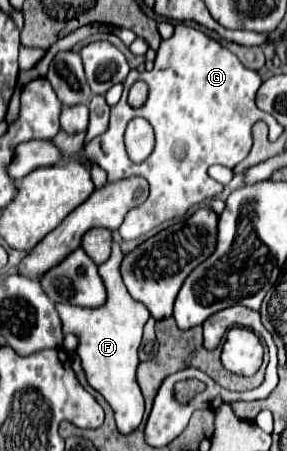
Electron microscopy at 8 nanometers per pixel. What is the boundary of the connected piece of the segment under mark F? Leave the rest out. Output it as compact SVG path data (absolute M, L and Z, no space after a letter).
M114 233L112 253L108 261L98 265L98 273L102 277L104 287L112 287L106 291L106 303L96 309L72 307L68 303L56 303L56 311L62 321L62 331L78 337L76 353L80 357L82 369L86 373L86 381L94 387L112 407L118 431L132 433L142 417L144 417L144 397L136 383L136 367L138 367L138 347L142 339L142 327L148 321L148 309L142 303L130 299L128 289L120 277L120 259L122 251L118 245L118 235Z

